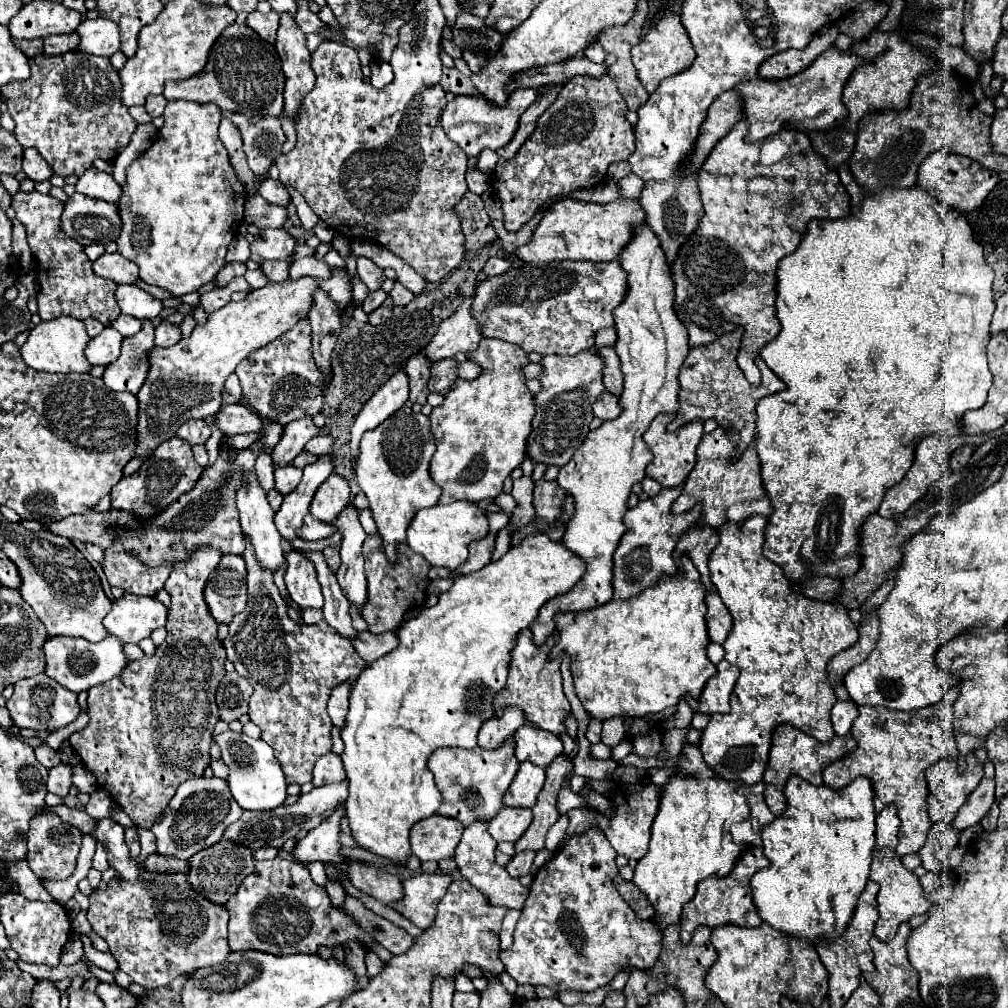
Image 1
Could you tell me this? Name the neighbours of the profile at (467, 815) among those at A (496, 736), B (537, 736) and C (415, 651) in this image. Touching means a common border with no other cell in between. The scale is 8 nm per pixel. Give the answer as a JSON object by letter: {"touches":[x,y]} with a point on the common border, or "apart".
{"A":{"touches":[495,747]},"B":{"touches":[514,749]},"C":{"touches":[433,773]}}

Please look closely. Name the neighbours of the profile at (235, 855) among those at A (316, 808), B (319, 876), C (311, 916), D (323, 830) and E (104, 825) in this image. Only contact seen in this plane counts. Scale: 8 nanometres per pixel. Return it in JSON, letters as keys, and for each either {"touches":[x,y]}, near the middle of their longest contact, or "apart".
{"A":{"touches":[238,844]},"B":"apart","C":{"touches":[241,881]},"D":"apart","E":{"touches":[201,893]}}

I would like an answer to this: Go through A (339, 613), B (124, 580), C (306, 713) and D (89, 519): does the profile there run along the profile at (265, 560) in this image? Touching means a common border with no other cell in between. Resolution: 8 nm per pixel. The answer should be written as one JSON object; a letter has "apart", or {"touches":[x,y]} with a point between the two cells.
{"A":"apart","B":"apart","C":{"touches":[256,558]},"D":{"touches":[237,491]}}

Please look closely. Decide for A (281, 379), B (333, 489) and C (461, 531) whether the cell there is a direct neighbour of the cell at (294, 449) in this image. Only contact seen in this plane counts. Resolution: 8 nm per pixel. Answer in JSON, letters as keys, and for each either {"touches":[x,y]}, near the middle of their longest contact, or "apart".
{"A":{"touches":[297,419]},"B":"apart","C":"apart"}

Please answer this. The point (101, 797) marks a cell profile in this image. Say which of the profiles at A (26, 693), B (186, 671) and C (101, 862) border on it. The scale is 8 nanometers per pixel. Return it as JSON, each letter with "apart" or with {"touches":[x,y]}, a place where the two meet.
{"A":"apart","B":{"touches":[109,794]},"C":"apart"}

